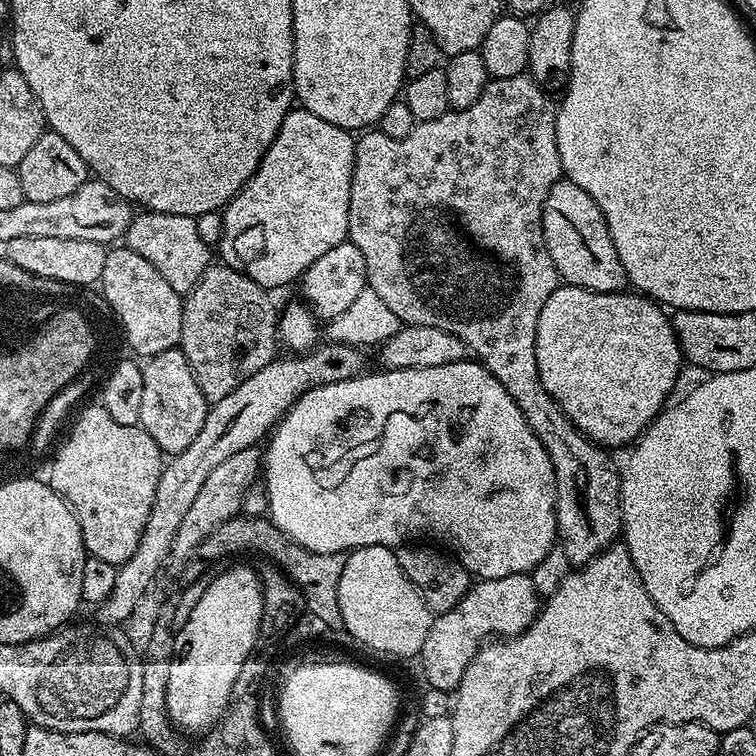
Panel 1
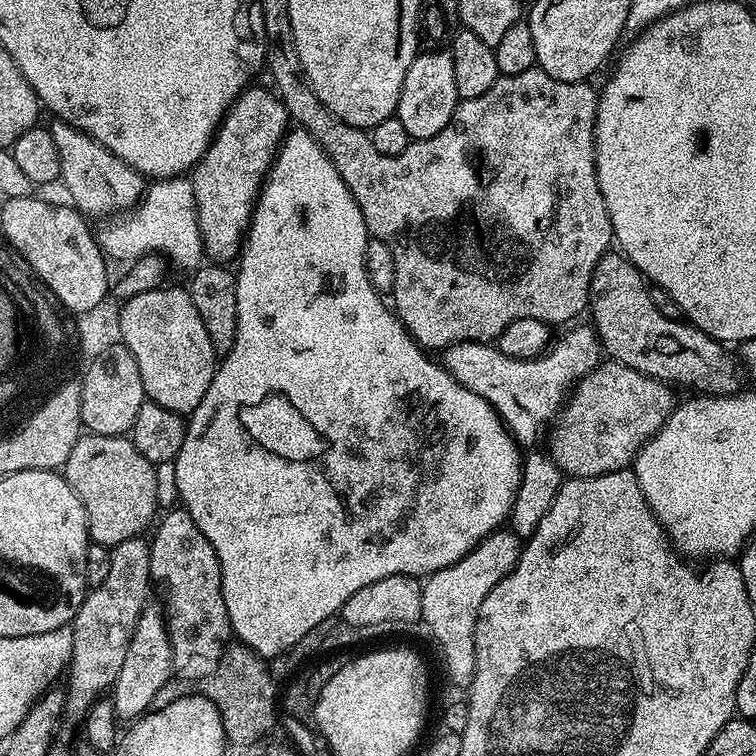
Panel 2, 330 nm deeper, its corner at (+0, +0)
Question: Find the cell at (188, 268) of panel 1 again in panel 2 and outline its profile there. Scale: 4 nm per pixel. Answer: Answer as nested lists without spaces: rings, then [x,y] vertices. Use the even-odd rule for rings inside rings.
[[[53,119],[51,123],[50,131],[54,138],[54,146],[58,149],[60,180],[68,191],[67,199],[71,201],[77,212],[93,218],[92,216],[100,216],[103,212],[116,214],[121,210],[131,210],[140,203],[146,180],[138,170],[122,162],[122,158],[110,154],[106,146],[102,146],[85,132],[70,126],[65,120]]]

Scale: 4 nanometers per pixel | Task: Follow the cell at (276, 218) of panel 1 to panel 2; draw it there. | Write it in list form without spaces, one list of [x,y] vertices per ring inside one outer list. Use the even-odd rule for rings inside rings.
[[[256,87],[245,88],[242,95],[232,104],[220,124],[220,129],[216,131],[216,137],[210,142],[206,154],[190,173],[204,251],[216,262],[228,262],[224,260],[230,259],[232,255],[233,259],[241,251],[248,231],[248,222],[252,218],[252,210],[256,207],[256,197],[260,195],[264,179],[272,169],[280,143],[290,131],[289,114],[275,91],[267,87],[266,89]]]

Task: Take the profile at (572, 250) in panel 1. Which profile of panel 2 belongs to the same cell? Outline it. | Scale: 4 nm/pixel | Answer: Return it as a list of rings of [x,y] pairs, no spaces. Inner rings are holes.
[[[609,250],[608,253],[600,259],[598,266],[594,270],[594,274],[592,275],[592,294],[590,297],[590,313],[591,312],[592,317],[590,317],[590,320],[596,329],[596,335],[600,338],[603,351],[607,353],[607,355],[609,352],[609,354],[612,355],[609,357],[611,357],[615,363],[630,366],[634,370],[638,370],[642,374],[646,374],[655,380],[660,380],[662,383],[669,386],[677,386],[676,384],[681,384],[684,388],[693,388],[691,391],[696,394],[703,394],[706,396],[735,396],[737,392],[741,391],[742,384],[740,384],[740,376],[742,380],[742,368],[738,363],[737,357],[733,355],[733,353],[731,356],[731,354],[728,353],[731,351],[729,351],[721,341],[710,338],[702,330],[698,330],[695,326],[685,322],[683,319],[671,320],[670,318],[666,318],[666,314],[662,314],[662,310],[658,310],[658,306],[654,306],[654,298],[652,297],[649,285],[644,279],[644,275],[639,272],[638,269],[636,269],[635,266],[633,266],[632,263],[630,263],[619,251]]]

